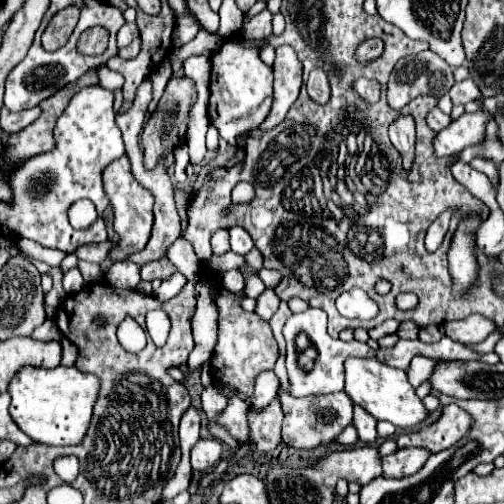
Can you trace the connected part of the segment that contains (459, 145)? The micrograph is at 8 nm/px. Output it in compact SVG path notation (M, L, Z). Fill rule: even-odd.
M486 111L464 113L460 119L452 121L448 129L442 129L434 141L436 157L450 157L460 153L470 145L478 145L484 139L484 125L490 119Z

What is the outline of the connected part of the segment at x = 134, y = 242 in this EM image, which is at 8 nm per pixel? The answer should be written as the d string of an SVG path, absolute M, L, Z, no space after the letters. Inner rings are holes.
M126 155L116 159L114 163L110 163L108 169L104 171L104 189L106 189L106 195L114 209L114 231L120 235L120 243L110 249L108 259L122 261L122 259L130 257L132 253L138 253L146 247L146 243L150 239L152 221L154 221L154 217L152 217L154 197L152 197L152 193L148 193L148 189L140 187L140 183L132 177L130 163L128 163Z

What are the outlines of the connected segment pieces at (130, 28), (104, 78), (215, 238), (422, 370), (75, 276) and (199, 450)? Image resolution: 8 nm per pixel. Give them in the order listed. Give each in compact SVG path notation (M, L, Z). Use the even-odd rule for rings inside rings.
M124 23L124 27L118 31L118 45L130 45L134 37L138 37L138 27L134 23Z
M106 65L98 69L98 75L100 75L100 85L104 85L104 89L108 87L110 91L116 91L116 89L122 89L124 85L124 77L116 71L110 71Z
M220 229L212 235L212 253L214 255L224 255L226 251L230 251L230 243L228 243L228 231Z
M414 355L412 361L410 361L410 365L408 365L408 371L406 371L410 385L412 387L422 385L428 379L428 375L432 373L434 363L436 363L434 359L428 359L428 357L422 357L422 355Z
M72 267L68 273L64 273L64 289L66 289L66 293L80 291L82 287L84 287L84 277L82 277L78 267Z
M200 439L192 451L190 451L190 461L194 471L208 471L210 467L216 465L216 461L222 457L222 443L212 439Z

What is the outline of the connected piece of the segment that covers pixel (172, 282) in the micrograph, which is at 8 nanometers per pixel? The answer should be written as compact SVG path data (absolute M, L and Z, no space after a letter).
M174 273L170 279L162 281L162 285L154 291L154 295L162 303L166 303L166 301L170 301L172 297L176 297L180 293L180 289L184 287L184 283L186 283L186 277L182 273Z

